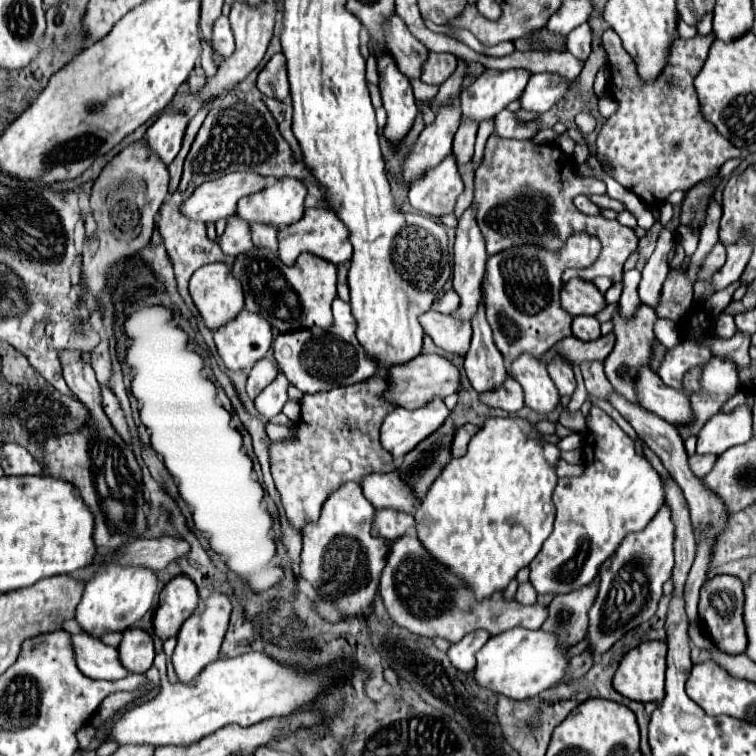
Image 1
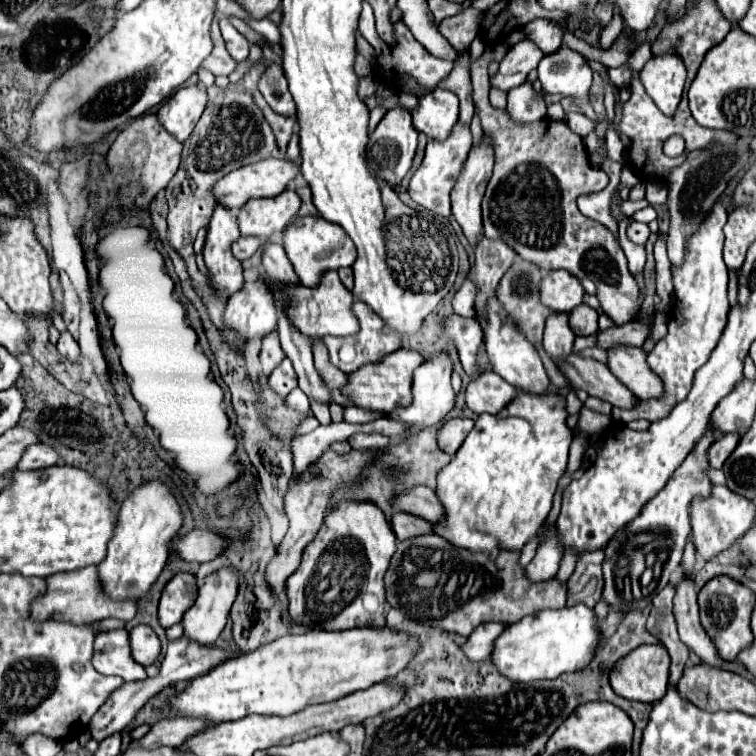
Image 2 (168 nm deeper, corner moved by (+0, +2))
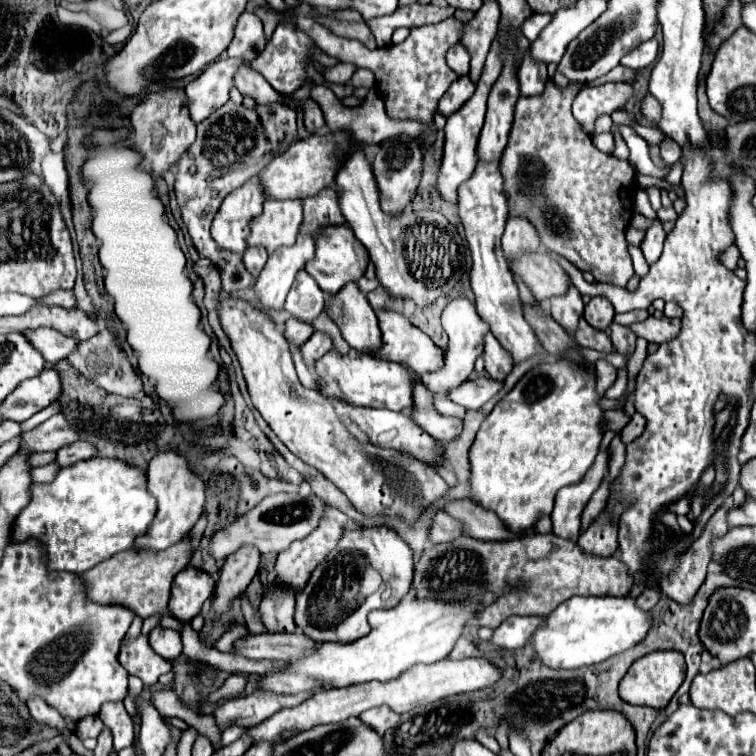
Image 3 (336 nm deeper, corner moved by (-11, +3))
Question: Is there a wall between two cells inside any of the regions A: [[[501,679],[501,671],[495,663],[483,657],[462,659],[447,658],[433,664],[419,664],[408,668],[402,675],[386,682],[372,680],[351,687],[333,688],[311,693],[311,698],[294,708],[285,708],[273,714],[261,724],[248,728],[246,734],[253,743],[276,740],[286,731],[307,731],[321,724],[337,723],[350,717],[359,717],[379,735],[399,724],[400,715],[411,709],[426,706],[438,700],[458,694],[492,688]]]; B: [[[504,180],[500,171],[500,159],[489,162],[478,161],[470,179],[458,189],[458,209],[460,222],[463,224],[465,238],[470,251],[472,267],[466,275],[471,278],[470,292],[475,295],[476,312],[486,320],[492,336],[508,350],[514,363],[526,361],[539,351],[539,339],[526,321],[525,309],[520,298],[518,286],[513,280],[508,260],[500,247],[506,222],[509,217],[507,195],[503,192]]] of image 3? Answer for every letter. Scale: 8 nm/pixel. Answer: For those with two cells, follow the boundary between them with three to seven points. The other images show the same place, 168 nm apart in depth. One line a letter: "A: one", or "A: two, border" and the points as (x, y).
A: two, border (400, 714), (387, 706), (376, 706), (363, 711), (357, 716)
B: one

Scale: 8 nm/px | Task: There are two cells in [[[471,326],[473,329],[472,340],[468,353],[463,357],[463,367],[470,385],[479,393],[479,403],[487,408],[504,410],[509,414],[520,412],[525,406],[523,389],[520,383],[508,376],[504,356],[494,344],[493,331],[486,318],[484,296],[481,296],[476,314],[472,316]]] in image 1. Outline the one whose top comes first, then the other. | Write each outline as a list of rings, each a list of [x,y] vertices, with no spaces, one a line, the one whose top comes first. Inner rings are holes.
[[[481,296],[476,314],[472,316],[472,340],[463,367],[470,385],[477,393],[490,391],[508,376],[504,356],[494,344],[493,331],[489,327],[485,298]]]
[[[509,376],[492,390],[478,394],[479,403],[495,410],[504,410],[509,414],[520,412],[525,406],[523,389]]]

